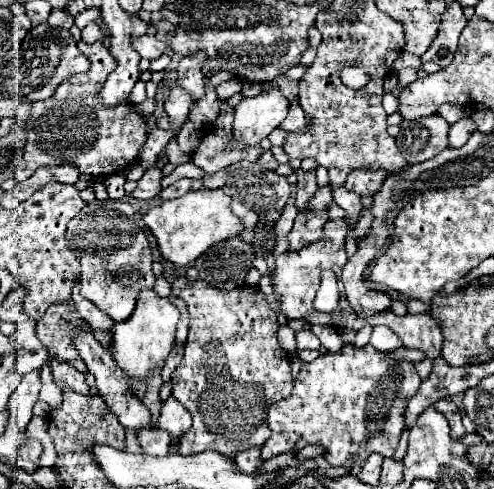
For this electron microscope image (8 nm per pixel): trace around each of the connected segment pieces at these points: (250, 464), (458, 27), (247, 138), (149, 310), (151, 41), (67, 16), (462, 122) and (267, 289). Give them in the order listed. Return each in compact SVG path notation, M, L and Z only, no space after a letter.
M251 447L247 451L241 451L235 455L235 461L239 465L239 469L243 469L243 473L253 473L255 469L259 469L263 465L261 459L261 447Z
M453 1L445 9L438 35L429 49L421 56L421 62L432 61L438 64L439 67L447 67L451 63L451 59L454 58L460 34L466 25L467 17L463 15L463 7L457 1Z
M267 91L253 99L243 99L235 107L235 137L233 141L243 141L245 145L255 145L265 139L281 121L287 117L289 101L279 91Z
M143 289L137 297L135 311L123 323L113 325L113 359L117 365L131 377L145 379L155 365L163 365L173 343L175 343L175 329L179 321L179 309L169 301L159 297L153 289Z
M145 35L145 37L135 39L135 41L133 41L133 47L135 47L135 51L137 51L143 59L149 59L149 61L161 57L161 55L165 53L165 49L167 49L167 45L165 45L161 39L151 37L151 35Z
M53 9L49 15L49 25L61 27L61 29L71 29L73 27L73 15L65 9Z
M471 117L459 119L459 121L457 121L455 125L451 125L451 129L449 129L449 147L457 149L457 147L465 145L467 139L469 139L475 131L477 131L477 125L475 125L475 121L473 121Z
M261 276L259 280L259 288L264 293L266 297L266 301L270 305L270 307L275 311L279 312L280 307L276 304L276 300L273 295L273 288L271 284L271 278L269 276Z

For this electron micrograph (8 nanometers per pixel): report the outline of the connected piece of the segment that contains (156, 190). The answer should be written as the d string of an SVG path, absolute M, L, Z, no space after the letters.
M151 167L145 171L145 175L137 181L137 189L133 191L135 199L153 199L161 193L161 169L159 167Z

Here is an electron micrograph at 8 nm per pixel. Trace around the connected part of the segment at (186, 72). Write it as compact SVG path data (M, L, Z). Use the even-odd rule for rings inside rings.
M195 51L191 55L185 55L179 61L177 69L177 85L187 89L193 97L205 95L205 75L203 75L203 63L207 61L207 55L203 51Z

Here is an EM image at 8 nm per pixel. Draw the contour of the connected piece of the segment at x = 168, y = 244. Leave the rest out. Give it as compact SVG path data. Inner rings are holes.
M211 189L189 191L183 197L163 201L161 205L149 209L143 219L151 233L157 237L163 259L179 267L189 267L211 245L237 237L245 229L243 221L231 211L231 197L225 195L223 191Z

